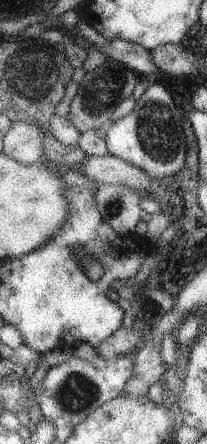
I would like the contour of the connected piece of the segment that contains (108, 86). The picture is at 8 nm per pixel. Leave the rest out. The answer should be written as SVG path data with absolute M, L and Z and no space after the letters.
M107 59L96 69L87 71L78 81L76 93L71 100L65 118L81 134L86 131L96 131L99 127L106 126L116 109L116 105L131 95L134 83L136 83L136 73L116 60Z

